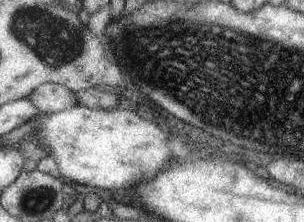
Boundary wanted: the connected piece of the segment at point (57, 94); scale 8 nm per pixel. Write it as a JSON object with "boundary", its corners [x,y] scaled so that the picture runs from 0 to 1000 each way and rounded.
{"boundary":[[[151,369],[138,387],[118,392],[95,441],[135,509],[211,500],[211,491],[243,482],[257,464],[250,428],[234,401],[171,369]]]}

